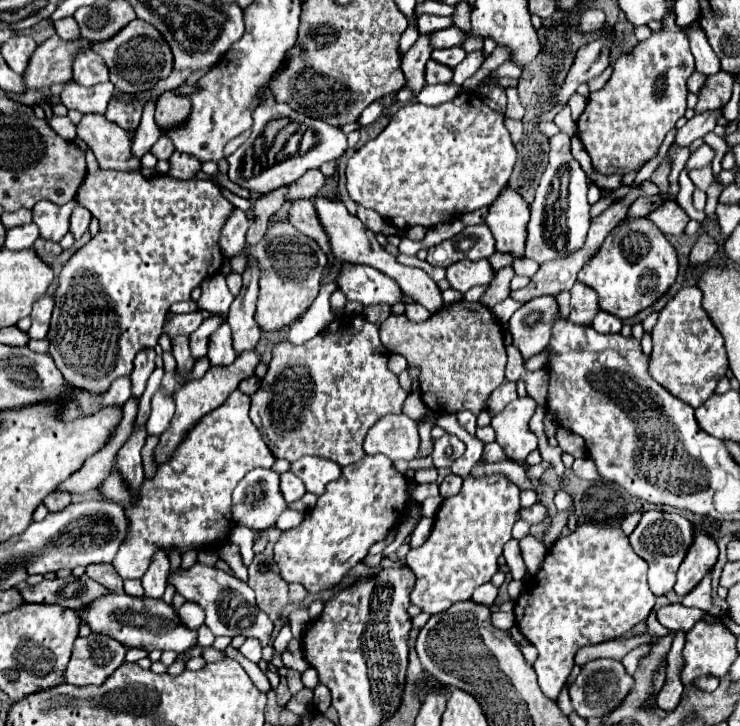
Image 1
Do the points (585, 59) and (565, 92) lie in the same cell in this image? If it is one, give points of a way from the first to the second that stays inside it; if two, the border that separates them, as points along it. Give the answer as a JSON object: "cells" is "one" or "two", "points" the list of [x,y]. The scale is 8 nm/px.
{"cells":"one","points":[[574,75]]}

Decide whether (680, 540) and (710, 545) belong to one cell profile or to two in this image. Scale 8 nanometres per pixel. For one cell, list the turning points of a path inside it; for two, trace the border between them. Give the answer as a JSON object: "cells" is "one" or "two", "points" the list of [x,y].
{"cells":"two","points":[[673,590],[680,564],[683,563],[692,544],[695,543],[695,527]]}

